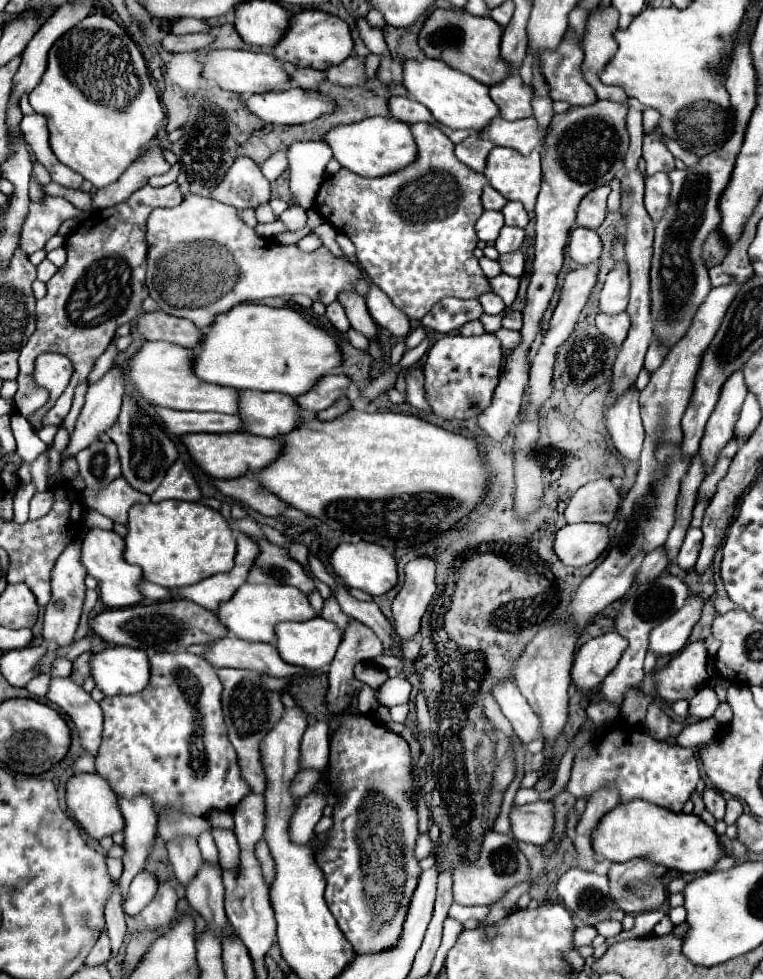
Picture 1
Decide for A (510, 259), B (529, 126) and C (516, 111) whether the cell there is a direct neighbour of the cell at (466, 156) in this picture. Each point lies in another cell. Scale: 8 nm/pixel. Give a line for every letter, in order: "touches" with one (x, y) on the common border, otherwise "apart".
A: apart
B: touches (486, 138)
C: apart

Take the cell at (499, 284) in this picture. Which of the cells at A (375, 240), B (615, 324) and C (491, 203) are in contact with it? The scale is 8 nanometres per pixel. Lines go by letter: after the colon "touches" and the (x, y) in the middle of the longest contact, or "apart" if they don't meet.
A: touches (490, 284)
B: apart
C: apart

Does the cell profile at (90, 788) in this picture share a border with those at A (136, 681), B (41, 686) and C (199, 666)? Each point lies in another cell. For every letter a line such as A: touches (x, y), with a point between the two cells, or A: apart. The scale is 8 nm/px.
A: apart
B: apart
C: touches (107, 783)

